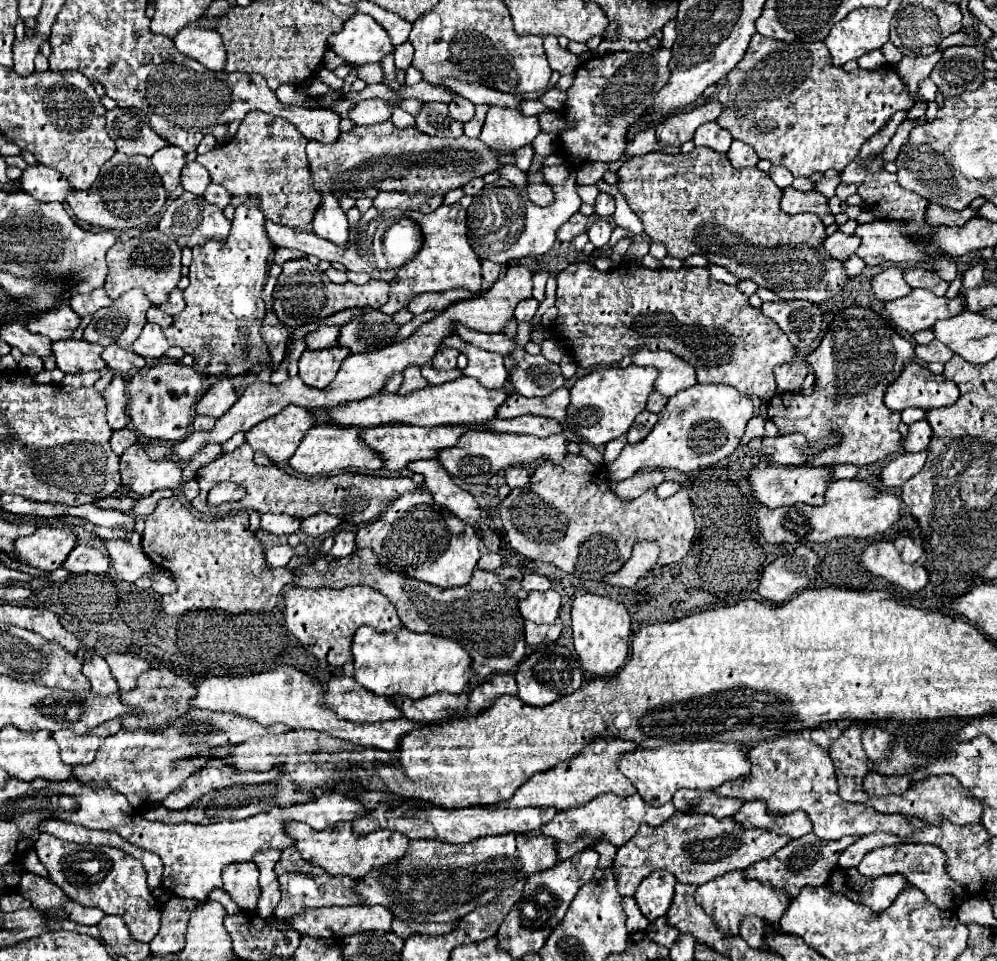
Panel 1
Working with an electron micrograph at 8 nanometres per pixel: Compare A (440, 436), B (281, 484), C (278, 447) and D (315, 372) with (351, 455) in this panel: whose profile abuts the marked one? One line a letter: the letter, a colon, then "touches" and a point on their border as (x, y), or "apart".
A: touches (371, 448)
B: touches (315, 476)
C: touches (300, 440)
D: apart

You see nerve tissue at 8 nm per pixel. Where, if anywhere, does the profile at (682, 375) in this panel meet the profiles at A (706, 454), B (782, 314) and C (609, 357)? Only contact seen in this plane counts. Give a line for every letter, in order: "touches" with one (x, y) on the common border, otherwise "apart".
A: touches (681, 389)
B: apart
C: touches (673, 354)

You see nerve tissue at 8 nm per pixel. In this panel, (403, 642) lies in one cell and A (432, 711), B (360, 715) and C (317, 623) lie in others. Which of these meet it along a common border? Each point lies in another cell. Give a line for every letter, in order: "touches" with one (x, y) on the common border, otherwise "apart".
A: touches (430, 694)
B: touches (370, 690)
C: touches (374, 629)

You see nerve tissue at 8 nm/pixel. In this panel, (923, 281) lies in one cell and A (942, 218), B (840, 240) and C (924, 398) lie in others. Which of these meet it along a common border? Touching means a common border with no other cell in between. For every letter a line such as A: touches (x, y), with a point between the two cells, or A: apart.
A: apart
B: apart
C: apart

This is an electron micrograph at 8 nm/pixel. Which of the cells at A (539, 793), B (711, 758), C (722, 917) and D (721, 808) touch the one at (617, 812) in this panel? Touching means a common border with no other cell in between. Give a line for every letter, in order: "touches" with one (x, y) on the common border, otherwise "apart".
A: touches (598, 796)
B: touches (649, 802)
C: apart
D: touches (674, 805)

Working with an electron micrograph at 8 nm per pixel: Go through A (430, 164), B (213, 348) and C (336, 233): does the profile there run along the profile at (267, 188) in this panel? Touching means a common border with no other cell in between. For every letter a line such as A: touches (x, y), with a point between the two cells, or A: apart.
A: touches (310, 172)
B: touches (258, 207)
C: touches (314, 213)

